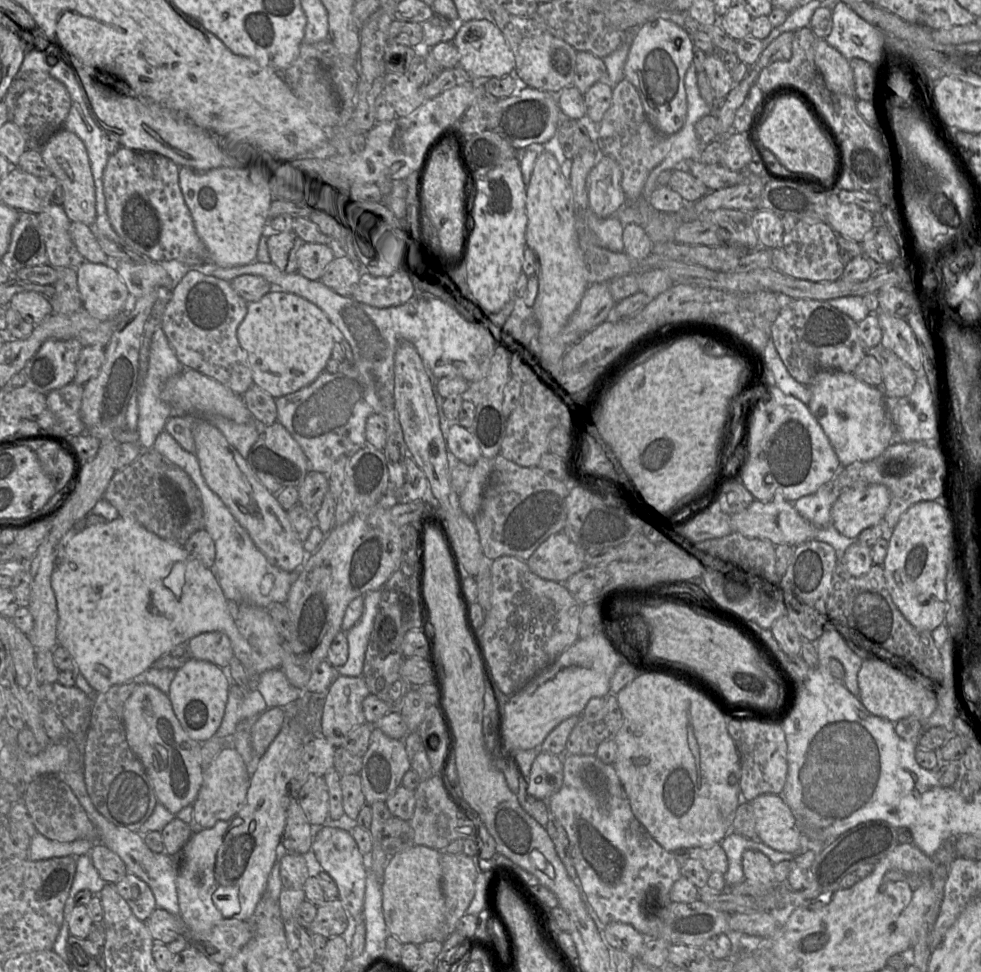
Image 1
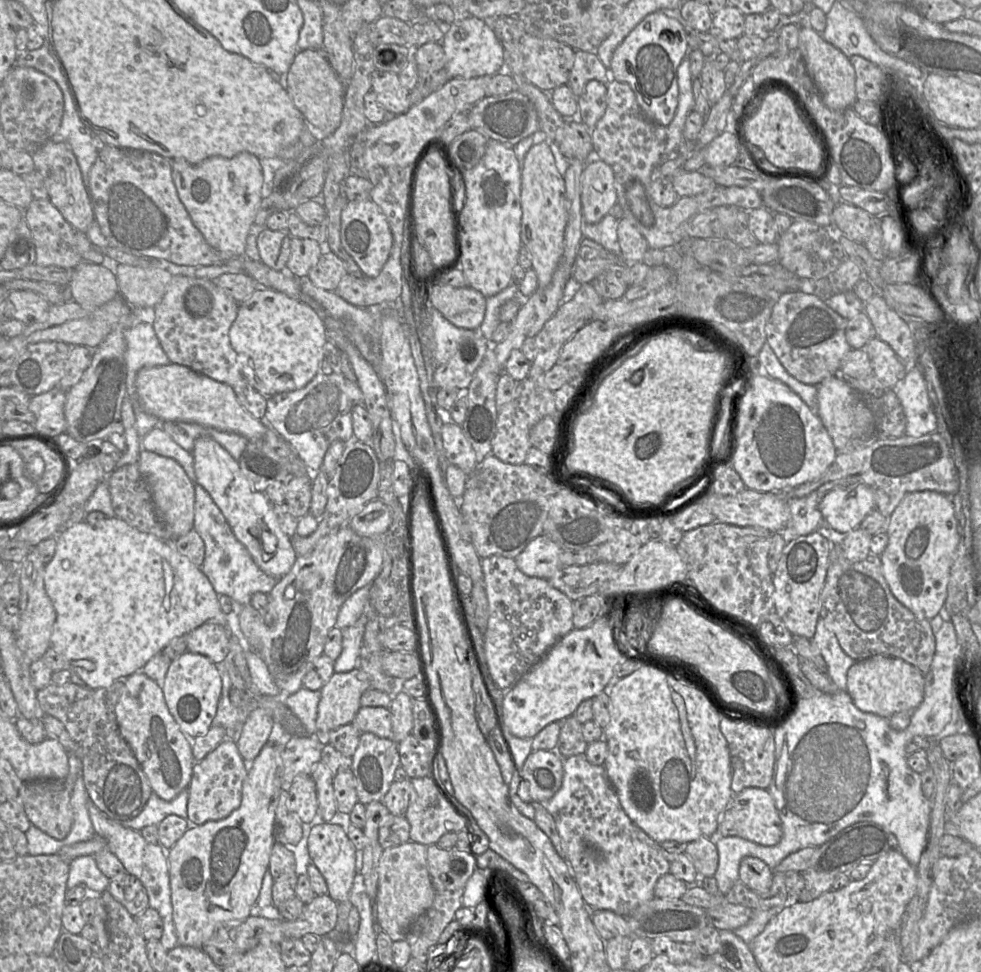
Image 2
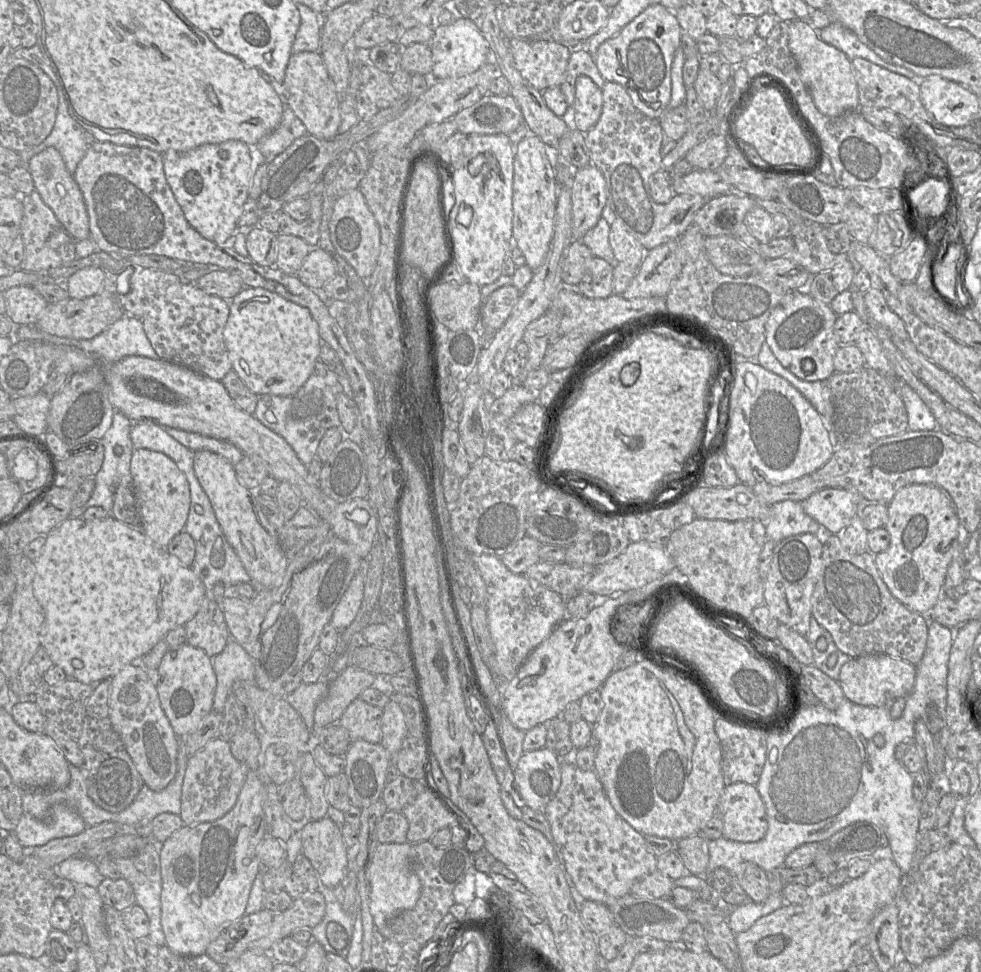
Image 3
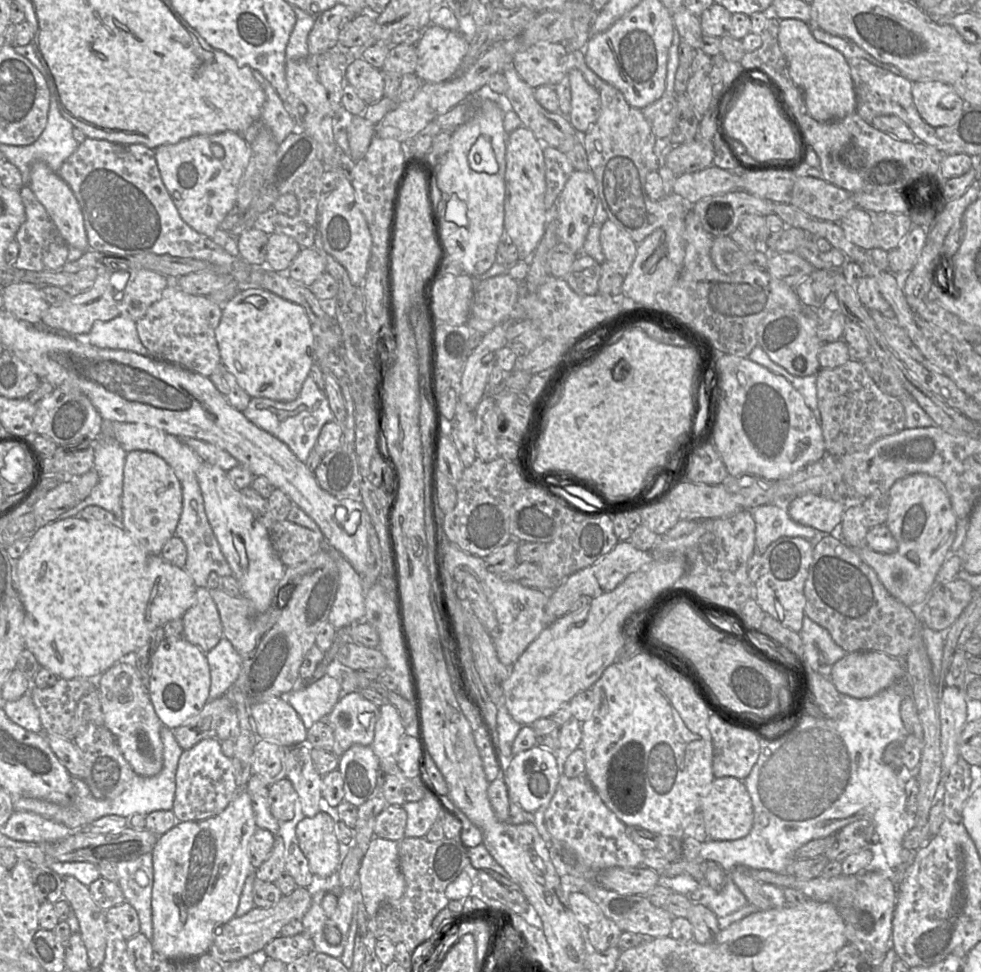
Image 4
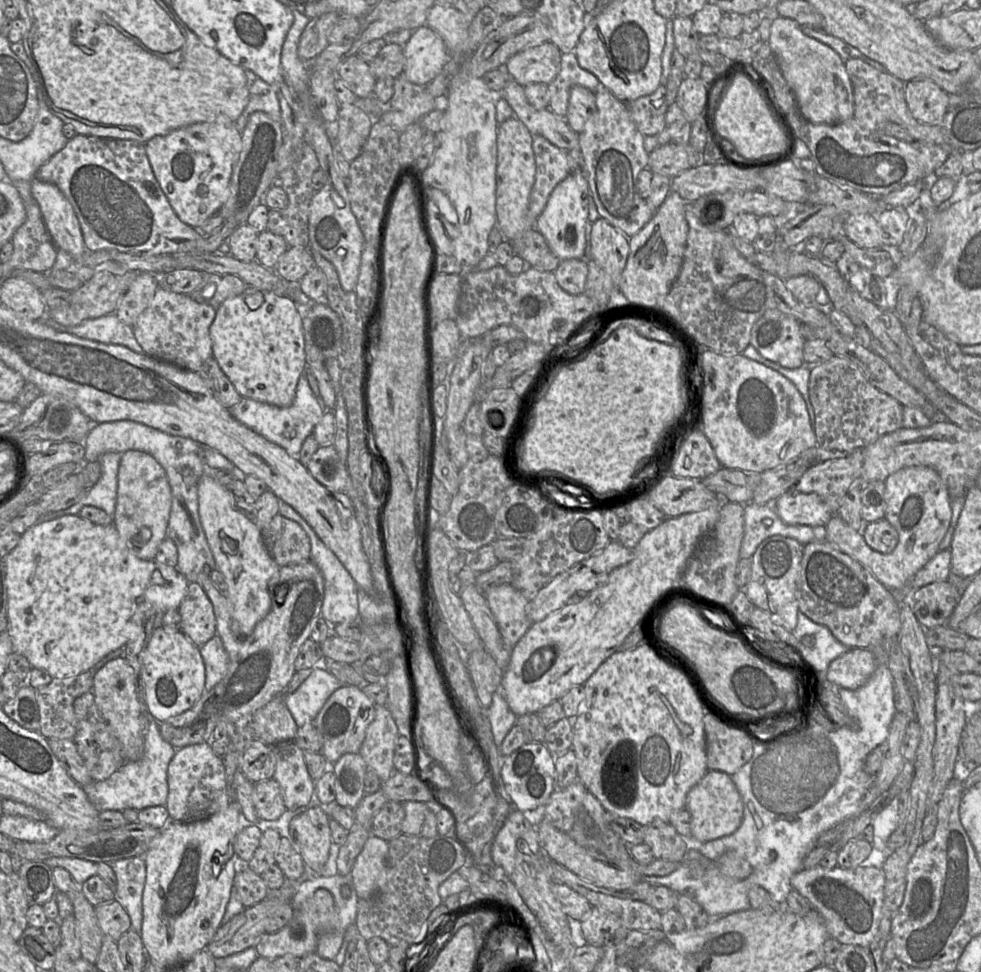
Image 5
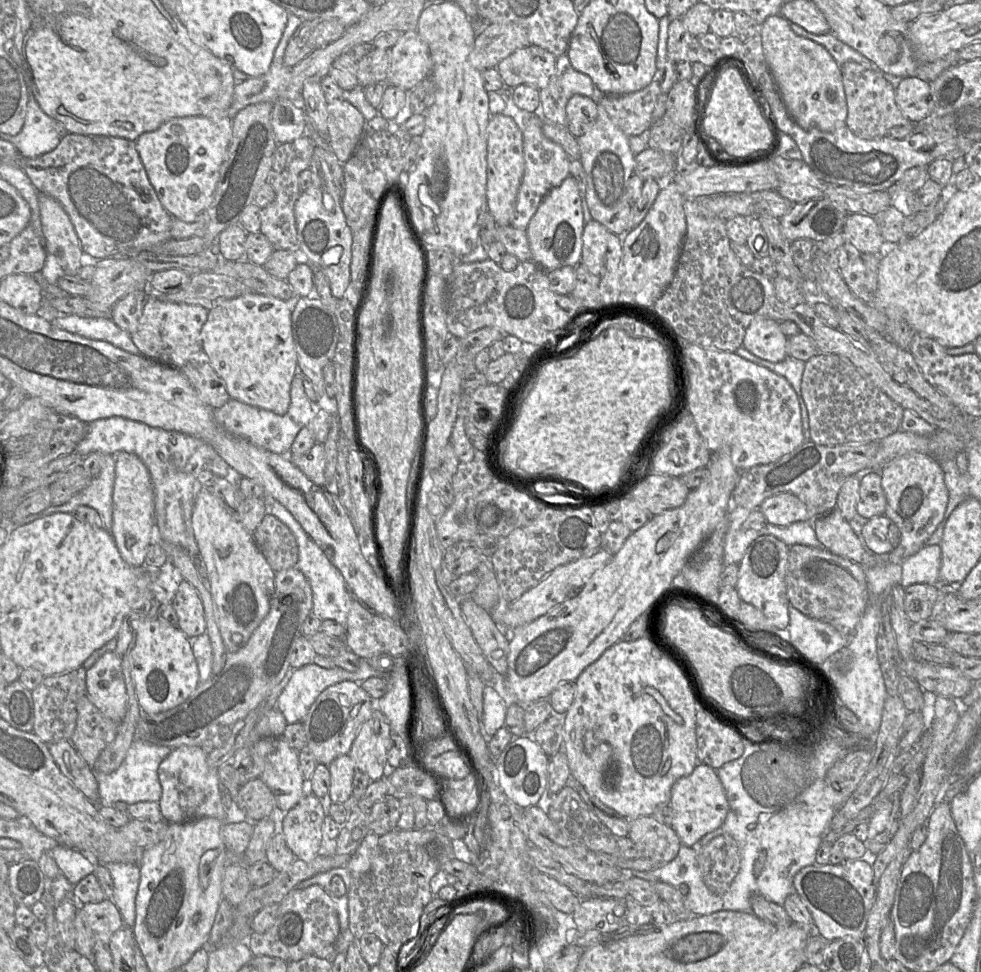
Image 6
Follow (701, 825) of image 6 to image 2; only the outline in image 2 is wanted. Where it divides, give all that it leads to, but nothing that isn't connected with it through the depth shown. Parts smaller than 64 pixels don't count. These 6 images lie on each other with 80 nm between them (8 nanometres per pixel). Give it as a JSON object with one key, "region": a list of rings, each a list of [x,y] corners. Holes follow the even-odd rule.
{"region":[[[744,788],[733,794],[725,811],[734,819],[736,836],[763,846],[773,846],[781,840],[781,820],[766,789]]]}

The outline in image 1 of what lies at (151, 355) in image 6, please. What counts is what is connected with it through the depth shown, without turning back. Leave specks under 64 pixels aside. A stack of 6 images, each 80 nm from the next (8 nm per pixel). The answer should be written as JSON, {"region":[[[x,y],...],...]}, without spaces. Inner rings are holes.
{"region":[[[189,270],[173,289],[161,320],[161,328],[185,368],[205,374],[238,395],[243,395],[254,384],[248,355],[237,338],[237,329],[247,314],[247,306],[248,303],[233,290],[230,282]]]}

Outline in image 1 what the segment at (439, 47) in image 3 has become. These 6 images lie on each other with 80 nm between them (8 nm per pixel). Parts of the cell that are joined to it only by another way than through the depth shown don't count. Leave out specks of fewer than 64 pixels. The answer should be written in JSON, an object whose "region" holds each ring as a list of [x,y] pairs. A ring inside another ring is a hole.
{"region":[[[490,19],[470,20],[461,23],[452,40],[455,44],[462,67],[475,81],[514,75],[515,58],[502,32]]]}

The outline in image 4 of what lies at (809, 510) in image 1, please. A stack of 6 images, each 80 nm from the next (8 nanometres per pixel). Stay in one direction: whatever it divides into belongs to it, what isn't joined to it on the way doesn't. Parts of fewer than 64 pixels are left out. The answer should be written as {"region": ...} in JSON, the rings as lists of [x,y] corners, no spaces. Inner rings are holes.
{"region":[[[772,503],[750,509],[755,522],[755,552],[762,553],[782,537],[801,537],[811,540],[817,529],[791,519],[786,503]]]}

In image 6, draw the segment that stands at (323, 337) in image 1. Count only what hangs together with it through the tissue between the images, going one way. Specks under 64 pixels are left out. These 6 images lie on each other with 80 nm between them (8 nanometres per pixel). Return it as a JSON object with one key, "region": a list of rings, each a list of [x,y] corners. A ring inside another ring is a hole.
{"region":[[[250,292],[209,310],[201,330],[202,351],[224,380],[231,399],[278,415],[287,413],[291,384],[298,373],[291,319],[296,301]]]}

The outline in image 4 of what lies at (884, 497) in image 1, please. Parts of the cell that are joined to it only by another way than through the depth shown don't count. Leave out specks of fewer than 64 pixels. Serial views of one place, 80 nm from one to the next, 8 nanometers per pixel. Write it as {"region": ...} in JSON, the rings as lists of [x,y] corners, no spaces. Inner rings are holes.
{"region":[[[811,493],[788,499],[787,508],[795,522],[828,534],[841,526],[846,509],[841,501]]]}

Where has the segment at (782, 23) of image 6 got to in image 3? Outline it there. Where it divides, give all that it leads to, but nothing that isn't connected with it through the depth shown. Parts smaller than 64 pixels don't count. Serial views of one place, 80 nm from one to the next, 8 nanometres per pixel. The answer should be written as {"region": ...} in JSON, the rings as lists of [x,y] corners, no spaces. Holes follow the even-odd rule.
{"region":[[[806,20],[789,21],[788,45],[801,78],[809,89],[817,109],[826,116],[859,111],[858,87],[850,59],[839,49],[824,42]]]}

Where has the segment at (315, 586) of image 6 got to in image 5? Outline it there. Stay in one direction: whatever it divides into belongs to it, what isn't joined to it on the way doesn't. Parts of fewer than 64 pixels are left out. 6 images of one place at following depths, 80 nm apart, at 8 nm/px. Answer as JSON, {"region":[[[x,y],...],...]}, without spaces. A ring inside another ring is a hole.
{"region":[[[280,500],[279,514],[299,524],[310,539],[310,561],[312,561],[322,573],[325,584],[325,596],[321,616],[330,624],[358,621],[360,617],[358,604],[359,587],[350,573],[339,561],[337,556],[322,542],[309,523],[292,506]]]}

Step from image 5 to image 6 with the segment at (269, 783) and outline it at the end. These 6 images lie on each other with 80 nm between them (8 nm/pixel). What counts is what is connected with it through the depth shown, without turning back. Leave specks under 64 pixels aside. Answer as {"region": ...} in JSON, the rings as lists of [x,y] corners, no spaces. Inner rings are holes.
{"region":[[[260,778],[252,779],[240,786],[237,805],[254,821],[269,818],[277,807],[274,794]]]}

